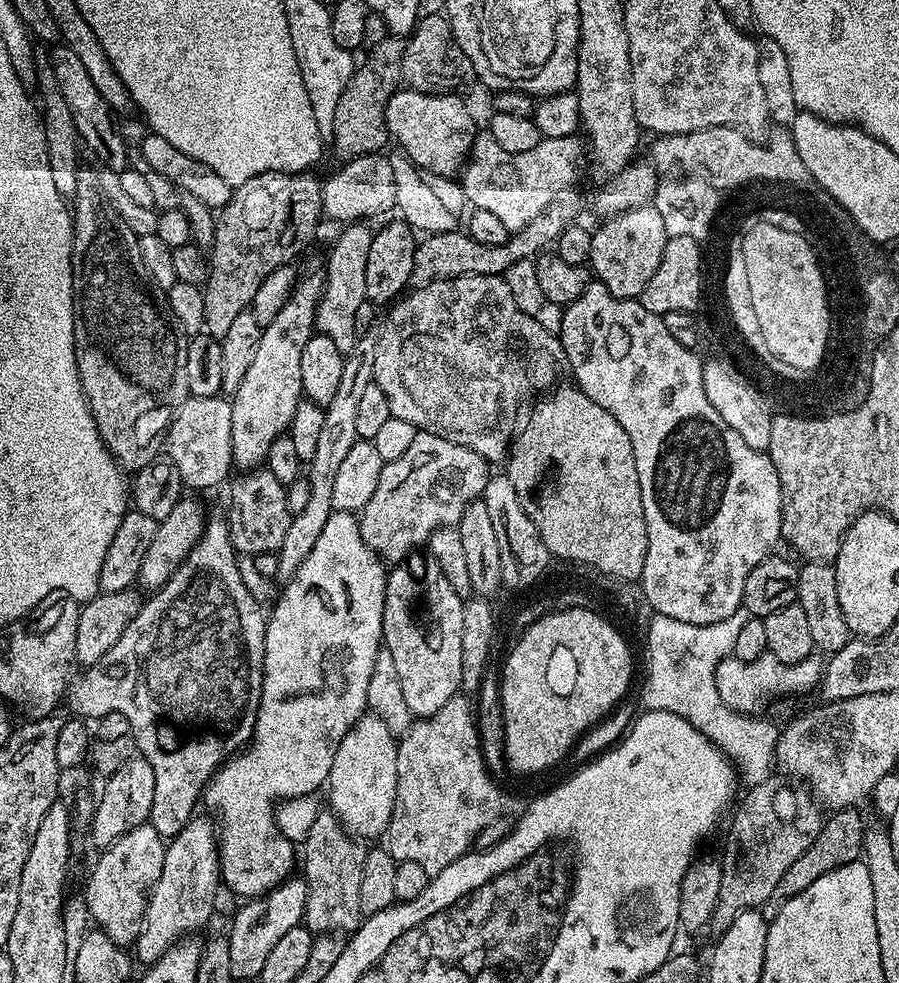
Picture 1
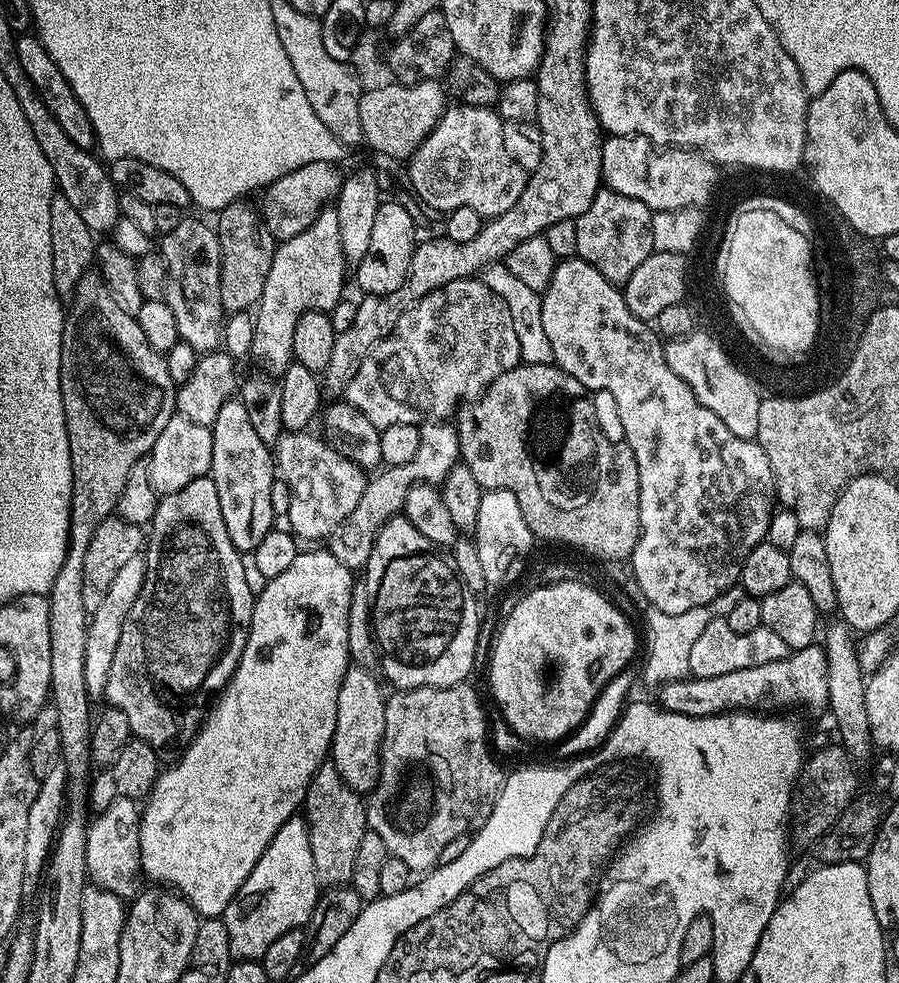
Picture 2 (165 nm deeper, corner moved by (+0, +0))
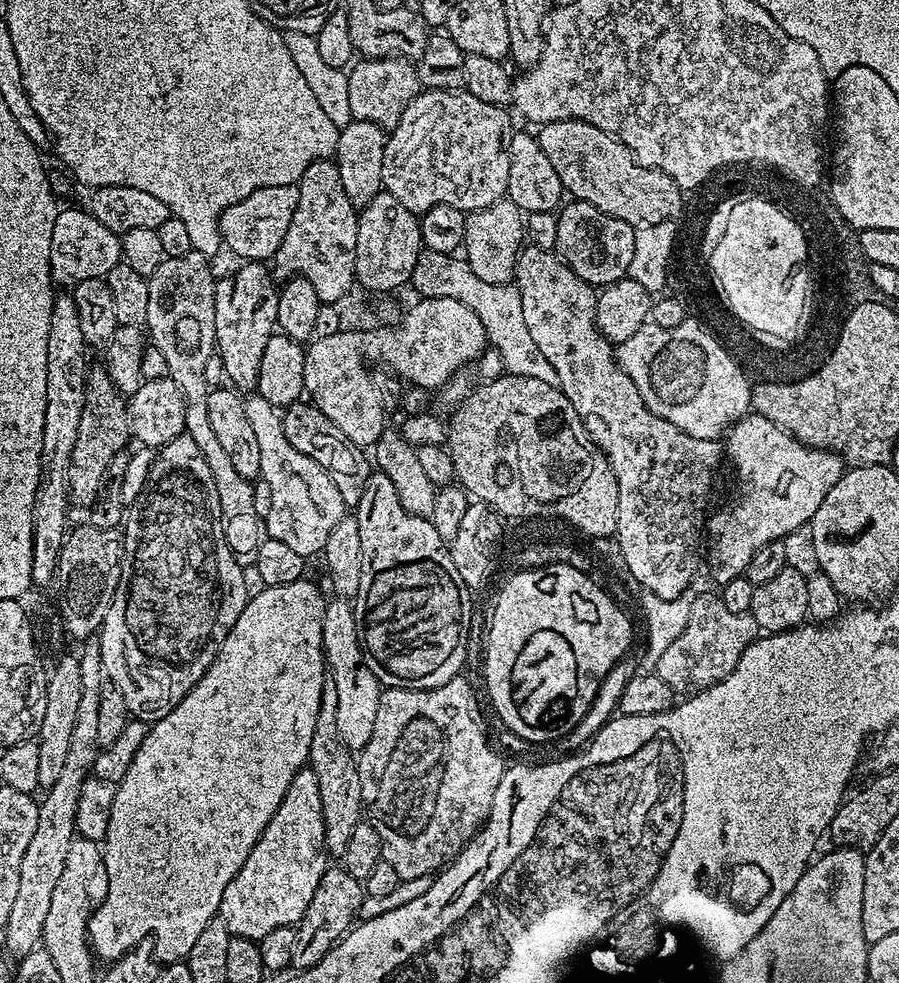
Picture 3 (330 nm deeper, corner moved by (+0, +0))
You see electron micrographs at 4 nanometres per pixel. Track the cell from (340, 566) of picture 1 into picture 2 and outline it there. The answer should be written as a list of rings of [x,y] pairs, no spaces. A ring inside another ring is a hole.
[[[300,550],[297,551],[294,562],[287,570],[278,574],[278,578],[268,581],[265,590],[260,596],[255,597],[252,605],[248,641],[242,650],[242,658],[238,662],[236,673],[232,675],[232,681],[215,701],[216,709],[209,714],[204,729],[196,736],[196,741],[185,750],[184,757],[173,768],[165,767],[161,771],[156,778],[156,785],[146,797],[140,817],[140,867],[143,875],[147,879],[149,876],[152,880],[165,880],[168,883],[165,885],[178,890],[179,895],[188,901],[188,905],[196,912],[197,917],[216,918],[223,913],[225,904],[229,904],[232,900],[233,891],[239,888],[240,883],[246,882],[246,878],[250,878],[250,870],[254,870],[258,858],[262,858],[266,846],[270,846],[274,834],[278,834],[278,830],[291,816],[301,811],[308,783],[312,781],[314,774],[329,755],[334,738],[334,726],[338,718],[338,694],[344,675],[348,673],[350,667],[348,619],[354,591],[352,576],[354,576],[353,569],[338,562],[338,558],[334,558],[332,552]]]

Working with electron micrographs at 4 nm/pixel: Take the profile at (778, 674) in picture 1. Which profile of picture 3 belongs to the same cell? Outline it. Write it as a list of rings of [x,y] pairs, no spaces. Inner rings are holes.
[[[697,595],[692,603],[686,630],[674,638],[666,648],[666,654],[654,662],[654,674],[677,690],[683,684],[693,684],[693,689],[703,690],[726,679],[738,666],[738,658],[751,648],[756,637],[761,635],[758,622],[754,622],[751,612],[735,612],[728,609],[723,595]]]

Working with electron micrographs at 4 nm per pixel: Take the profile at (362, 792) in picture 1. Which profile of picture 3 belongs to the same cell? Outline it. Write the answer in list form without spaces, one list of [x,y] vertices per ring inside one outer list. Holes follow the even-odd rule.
[[[332,598],[325,603],[322,638],[326,672],[338,690],[338,734],[342,734],[342,742],[345,746],[359,750],[366,746],[366,742],[370,742],[370,734],[374,734],[374,718],[378,718],[378,702],[382,685],[378,678],[374,678],[370,666],[364,660],[362,632],[359,627],[356,629],[356,612],[348,604],[351,603],[344,598]]]

